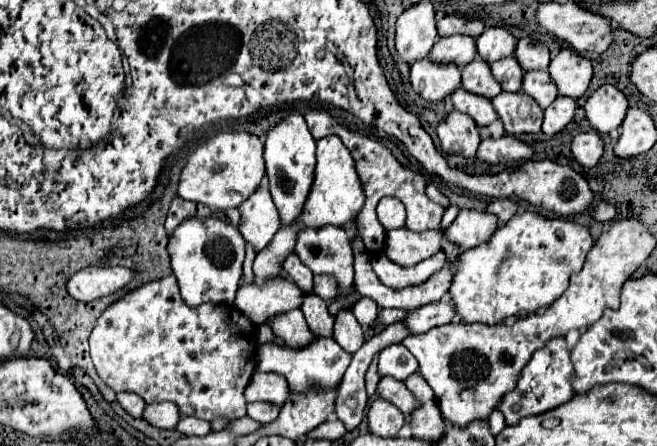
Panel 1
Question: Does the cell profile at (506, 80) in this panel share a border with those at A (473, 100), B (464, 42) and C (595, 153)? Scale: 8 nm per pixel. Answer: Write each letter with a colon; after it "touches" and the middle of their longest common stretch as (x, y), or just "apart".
A: apart
B: apart
C: apart

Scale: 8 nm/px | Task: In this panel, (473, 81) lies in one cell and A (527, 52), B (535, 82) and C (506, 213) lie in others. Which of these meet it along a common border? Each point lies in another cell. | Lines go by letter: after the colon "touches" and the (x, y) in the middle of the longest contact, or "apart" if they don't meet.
A: apart
B: apart
C: apart

